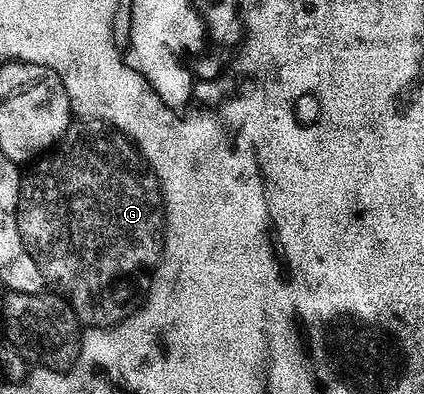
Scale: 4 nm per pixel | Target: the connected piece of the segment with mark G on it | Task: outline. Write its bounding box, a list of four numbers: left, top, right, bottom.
[18,119,164,329]

